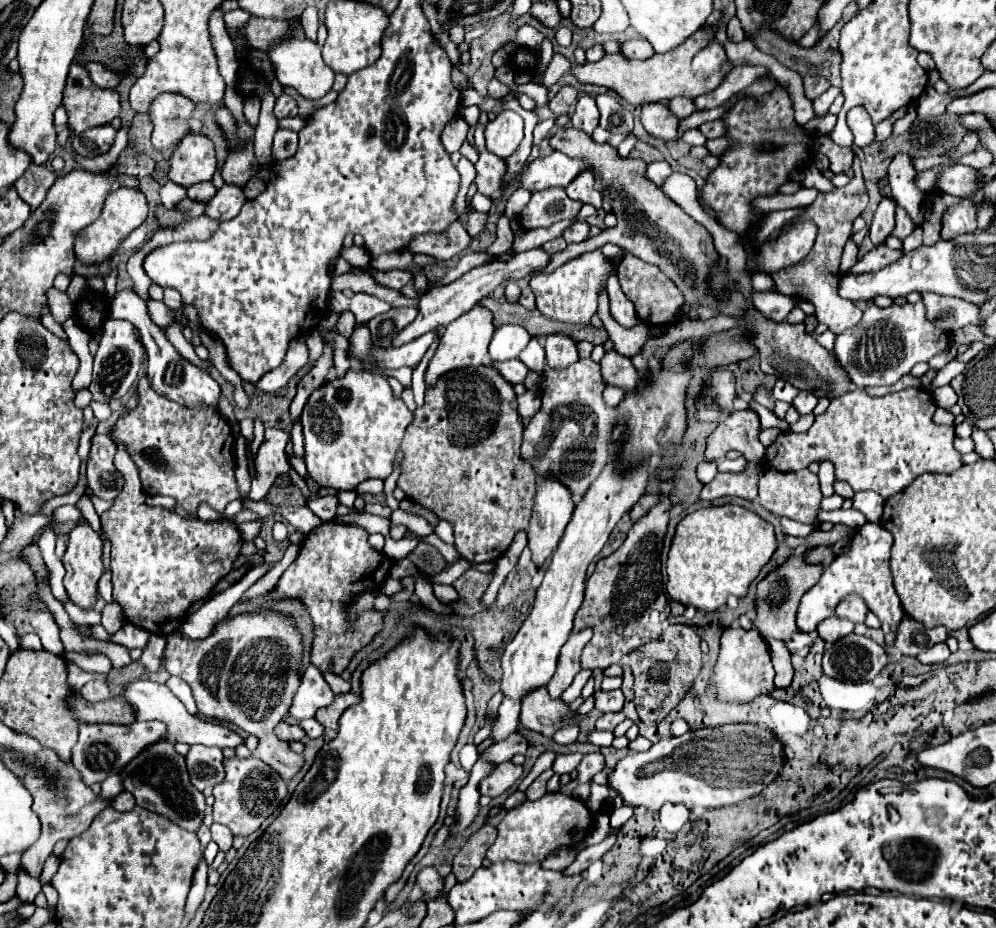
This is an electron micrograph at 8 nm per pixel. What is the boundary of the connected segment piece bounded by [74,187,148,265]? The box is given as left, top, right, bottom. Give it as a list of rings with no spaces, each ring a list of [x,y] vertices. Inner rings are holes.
[[[120,187],[120,189],[112,191],[108,195],[108,199],[104,201],[100,217],[94,223],[90,223],[84,231],[80,231],[80,235],[76,235],[76,243],[74,243],[76,259],[80,263],[86,263],[86,265],[108,261],[116,253],[116,249],[120,247],[120,243],[136,227],[140,227],[146,221],[146,217],[148,217],[148,201],[146,201],[146,197],[144,197],[142,191],[128,189],[128,187]]]

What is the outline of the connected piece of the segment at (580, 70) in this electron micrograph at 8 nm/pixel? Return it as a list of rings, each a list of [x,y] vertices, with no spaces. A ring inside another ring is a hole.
[[[708,25],[708,29],[696,31],[684,45],[680,45],[678,49],[674,49],[670,53],[664,53],[664,55],[656,53],[654,57],[644,59],[644,61],[628,59],[628,57],[618,55],[618,53],[616,55],[604,55],[600,61],[586,62],[584,65],[574,67],[572,73],[580,83],[602,85],[602,87],[616,91],[630,105],[648,105],[648,103],[658,103],[658,101],[666,103],[678,95],[688,97],[688,99],[696,99],[698,95],[714,91],[722,83],[722,79],[728,75],[728,71],[724,71],[724,75],[712,75],[708,79],[700,79],[690,69],[690,61],[694,59],[694,55],[698,51],[702,51],[712,41],[714,41],[714,29]]]

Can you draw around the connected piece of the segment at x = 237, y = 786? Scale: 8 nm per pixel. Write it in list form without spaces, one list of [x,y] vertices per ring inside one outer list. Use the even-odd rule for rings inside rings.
[[[258,757],[224,759],[224,771],[226,771],[224,781],[220,785],[216,785],[212,791],[212,795],[216,799],[212,817],[216,823],[226,825],[234,835],[246,837],[246,835],[254,833],[256,829],[260,829],[262,821],[280,809],[280,805],[288,793],[286,783],[284,783],[284,779],[280,779],[280,775],[276,775],[276,771],[272,771],[272,767],[262,763],[262,759],[258,759]]]

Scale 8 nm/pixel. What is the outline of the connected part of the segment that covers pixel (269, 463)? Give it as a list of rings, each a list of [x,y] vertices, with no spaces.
[[[266,429],[264,443],[256,455],[258,475],[252,479],[252,487],[248,491],[248,497],[252,501],[260,501],[282,474],[289,475],[294,486],[299,487],[305,498],[308,498],[309,490],[305,480],[286,461],[284,447],[288,441],[290,433],[282,429]]]

